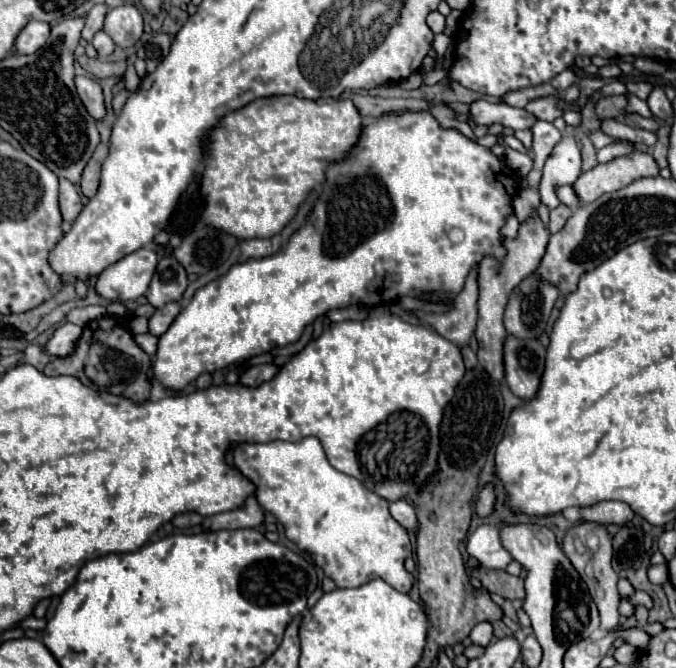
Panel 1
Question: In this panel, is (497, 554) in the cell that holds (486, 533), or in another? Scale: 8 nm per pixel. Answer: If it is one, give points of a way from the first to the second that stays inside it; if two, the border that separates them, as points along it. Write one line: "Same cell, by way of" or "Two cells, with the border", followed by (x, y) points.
Same cell, by way of (483, 556), (494, 558)

